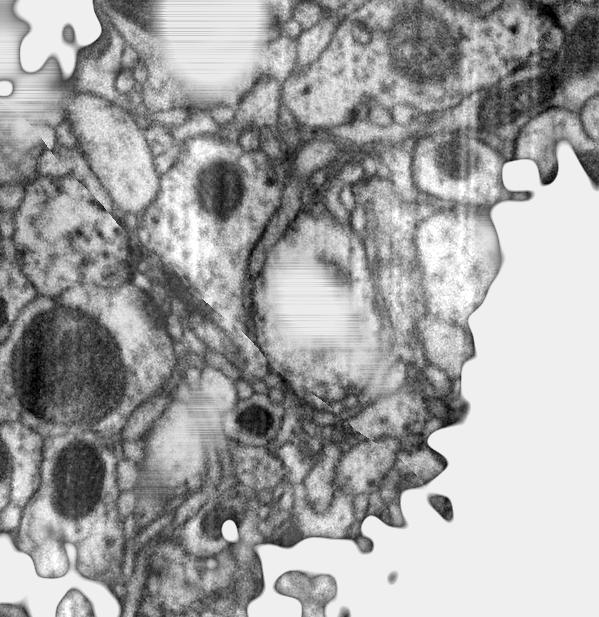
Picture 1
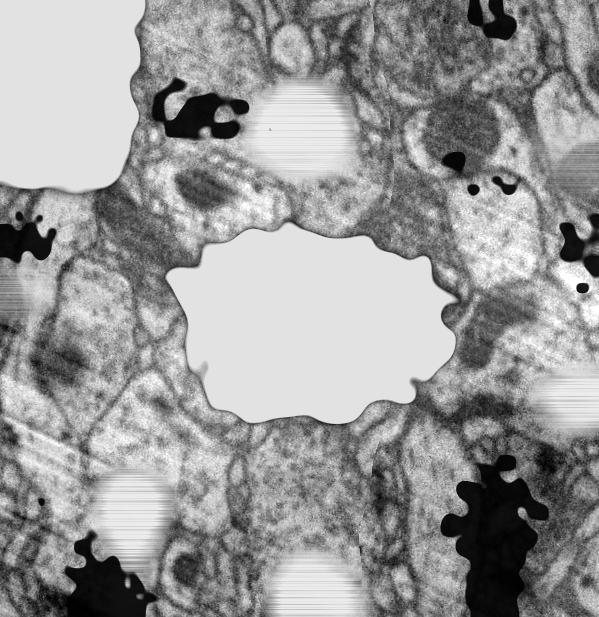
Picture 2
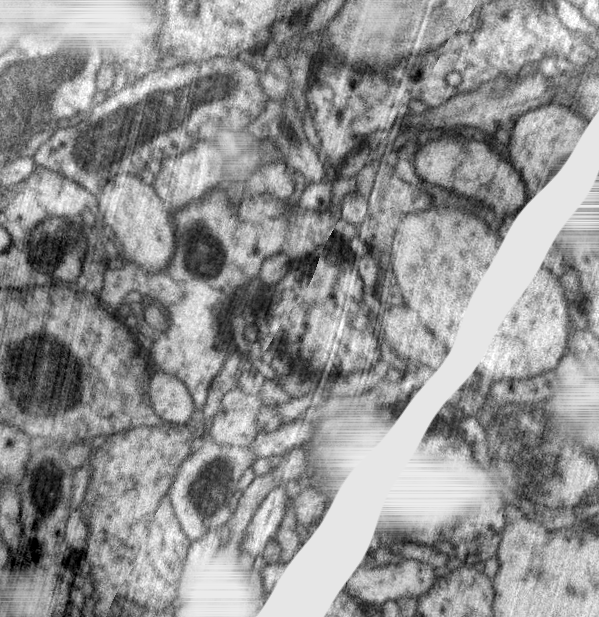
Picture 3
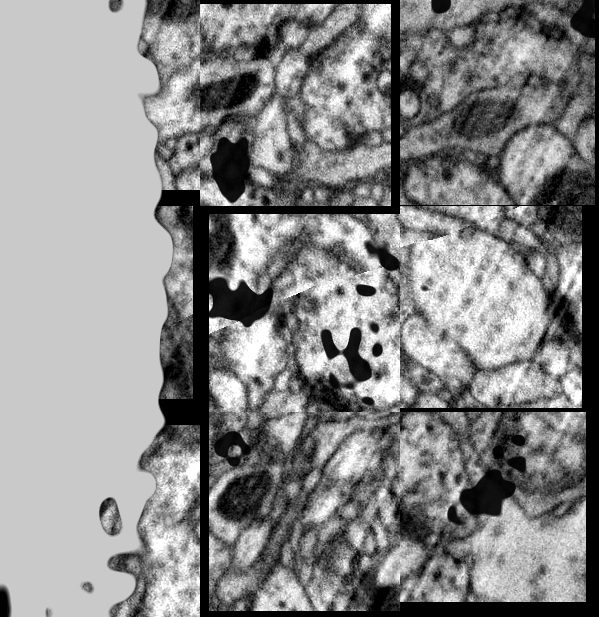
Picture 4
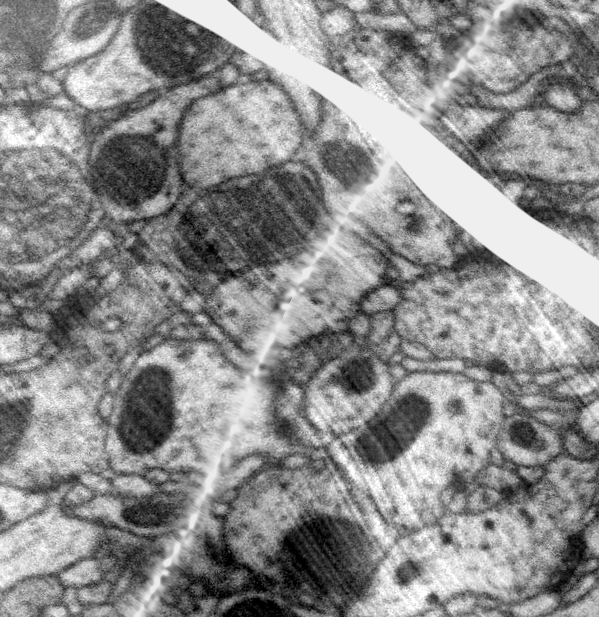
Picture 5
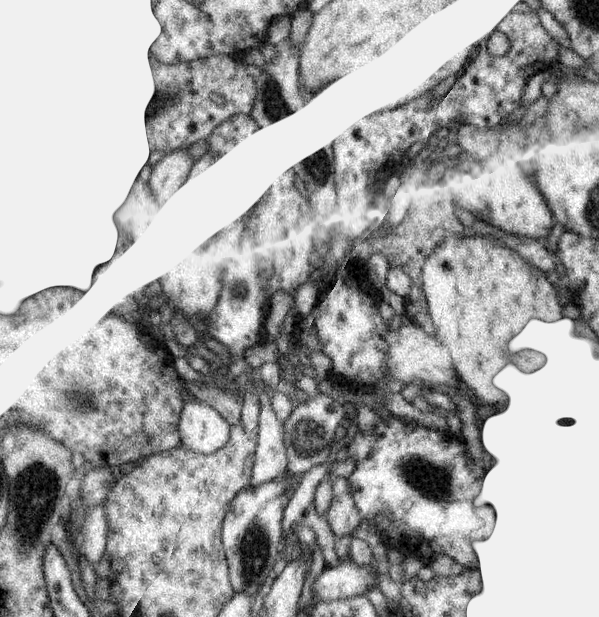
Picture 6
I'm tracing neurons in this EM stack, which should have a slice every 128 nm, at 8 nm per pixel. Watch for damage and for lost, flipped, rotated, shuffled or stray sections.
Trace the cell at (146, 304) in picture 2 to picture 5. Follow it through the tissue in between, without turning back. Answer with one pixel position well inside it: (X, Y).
(292, 419)

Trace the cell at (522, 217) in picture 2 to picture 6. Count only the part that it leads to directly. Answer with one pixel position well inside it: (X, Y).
(500, 318)

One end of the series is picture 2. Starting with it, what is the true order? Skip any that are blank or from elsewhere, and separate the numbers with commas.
2, 5, 1, 4, 3, 6

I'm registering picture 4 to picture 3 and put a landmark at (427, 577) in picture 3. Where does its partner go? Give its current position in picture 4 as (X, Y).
(400, 558)

